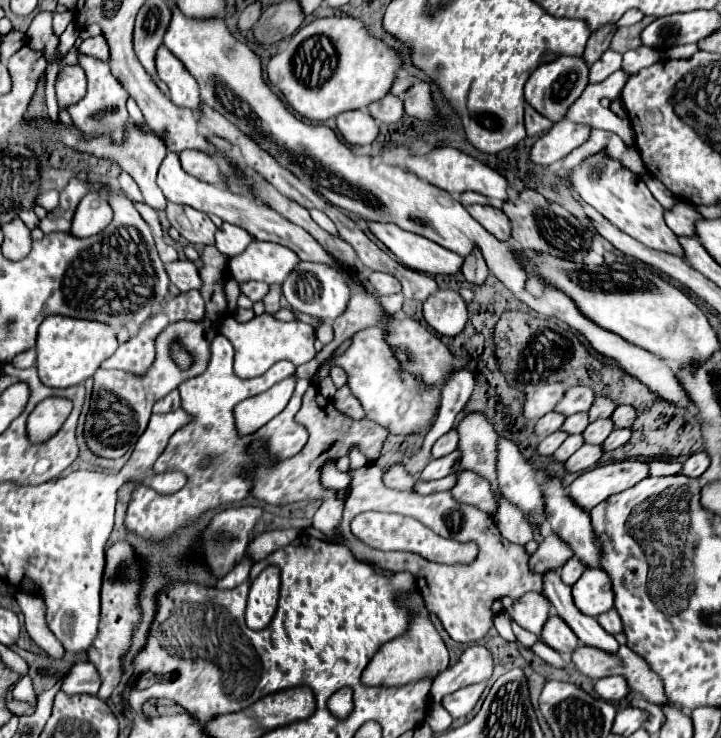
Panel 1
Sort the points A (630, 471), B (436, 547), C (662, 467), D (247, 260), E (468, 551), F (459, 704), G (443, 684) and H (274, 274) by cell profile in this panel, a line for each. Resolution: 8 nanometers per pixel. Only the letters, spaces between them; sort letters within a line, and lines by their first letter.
A
B E
C
D H
F
G

